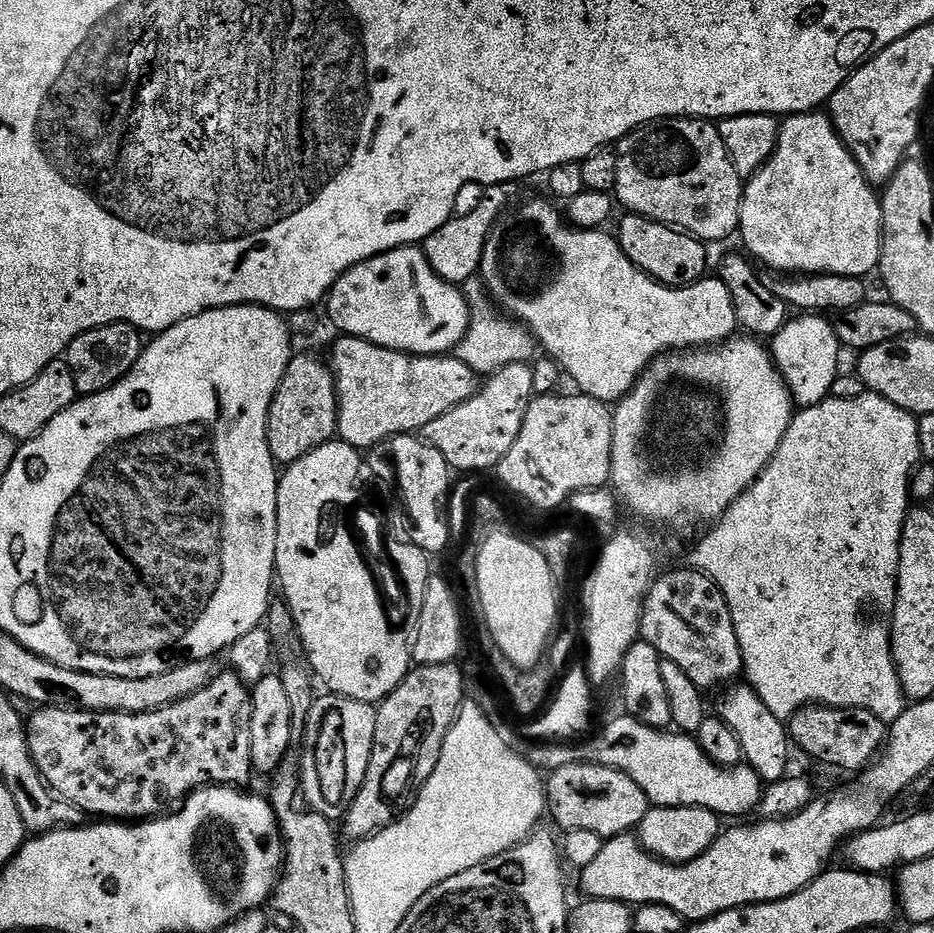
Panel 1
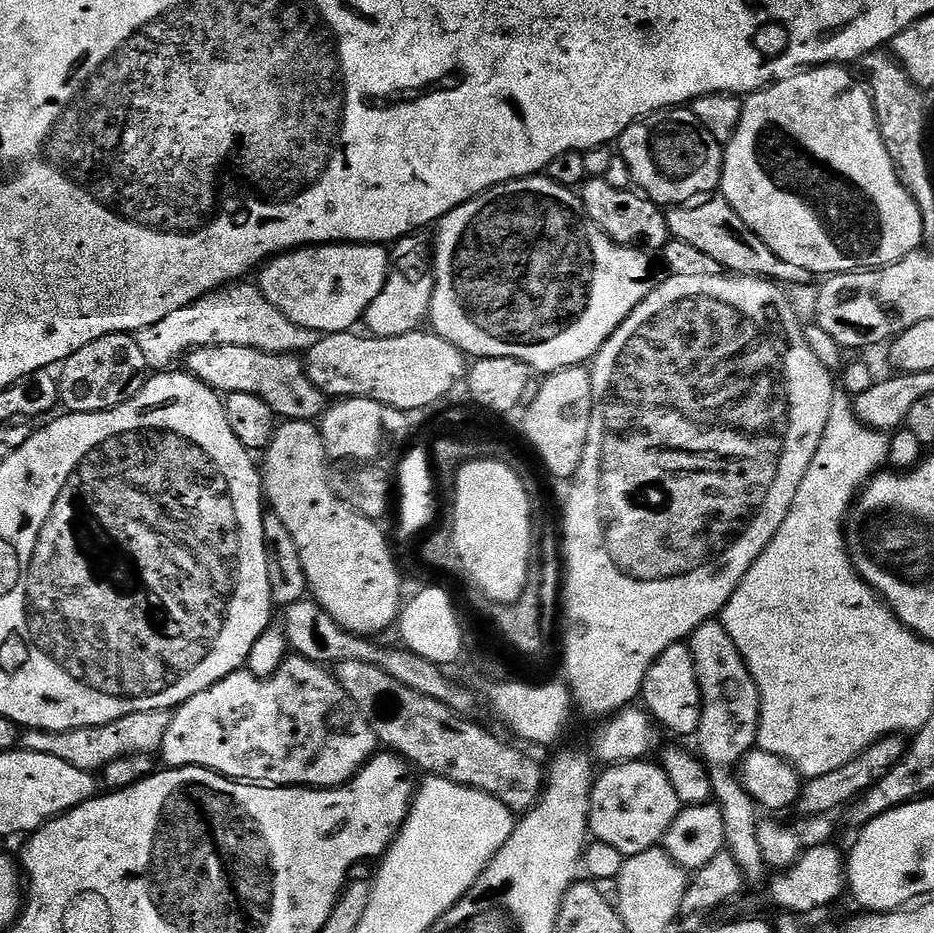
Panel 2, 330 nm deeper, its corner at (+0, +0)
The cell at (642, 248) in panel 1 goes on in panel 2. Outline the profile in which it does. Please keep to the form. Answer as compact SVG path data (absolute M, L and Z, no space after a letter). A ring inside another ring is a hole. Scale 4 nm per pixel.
M588 178L579 189L578 195L588 217L603 228L607 236L616 243L643 246L648 250L663 249L668 243L670 233L665 209L657 201L651 200L643 191L632 186L626 188L610 186L606 178Z

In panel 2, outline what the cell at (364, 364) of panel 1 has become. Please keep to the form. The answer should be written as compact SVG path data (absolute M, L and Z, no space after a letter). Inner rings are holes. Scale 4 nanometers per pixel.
M215 344L213 348L193 348L191 352L187 353L187 360L186 370L194 378L201 380L203 384L210 385L213 390L221 394L229 392L254 394L254 398L262 398L262 402L266 402L266 406L270 406L270 410L285 421L307 420L316 422L323 417L326 411L326 397L324 393L317 390L314 382L310 382L305 361L299 355L287 352L263 352L257 348L247 348L246 346Z

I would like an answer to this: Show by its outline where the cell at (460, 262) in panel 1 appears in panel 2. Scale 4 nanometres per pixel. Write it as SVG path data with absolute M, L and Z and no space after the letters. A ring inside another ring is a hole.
M420 240L407 241L408 244L408 268L400 268L389 271L388 281L382 286L378 298L370 302L370 306L364 311L363 320L369 327L373 337L394 338L402 334L410 334L421 327L420 324L429 319L432 311L432 295L434 294L434 256Z

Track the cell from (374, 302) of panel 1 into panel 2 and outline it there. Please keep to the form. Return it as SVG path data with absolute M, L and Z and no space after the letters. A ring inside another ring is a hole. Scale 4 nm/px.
M323 242L315 246L299 246L272 256L259 269L258 287L260 293L283 316L290 318L290 322L321 334L346 332L354 322L363 320L364 311L370 306L370 302L374 302L374 298L378 298L382 286L388 281L388 250L383 244L367 242Z

